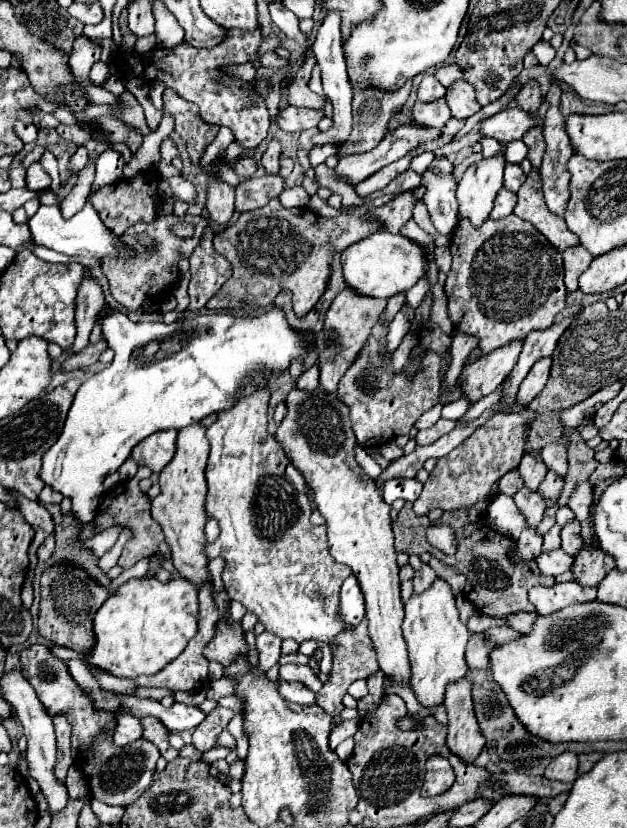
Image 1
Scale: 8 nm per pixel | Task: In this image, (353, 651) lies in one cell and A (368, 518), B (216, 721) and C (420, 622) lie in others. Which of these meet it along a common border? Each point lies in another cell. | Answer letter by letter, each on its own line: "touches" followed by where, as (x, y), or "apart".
A: touches (372, 643)
B: apart
C: apart

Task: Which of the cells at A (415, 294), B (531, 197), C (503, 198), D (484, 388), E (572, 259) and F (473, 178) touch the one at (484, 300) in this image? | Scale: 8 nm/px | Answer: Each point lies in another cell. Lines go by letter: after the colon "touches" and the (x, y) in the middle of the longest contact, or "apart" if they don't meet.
A: apart
B: touches (538, 231)
C: touches (500, 218)
D: touches (503, 345)
E: touches (563, 273)
F: touches (471, 223)

